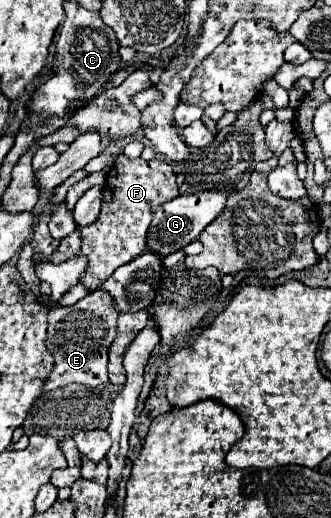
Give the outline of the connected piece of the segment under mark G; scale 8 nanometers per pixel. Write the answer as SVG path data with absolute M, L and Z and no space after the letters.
M199 191L191 195L179 195L173 201L159 205L155 209L155 217L149 227L147 249L155 251L161 257L167 257L169 253L183 249L187 243L197 239L201 231L223 211L227 197L229 197L229 191Z

